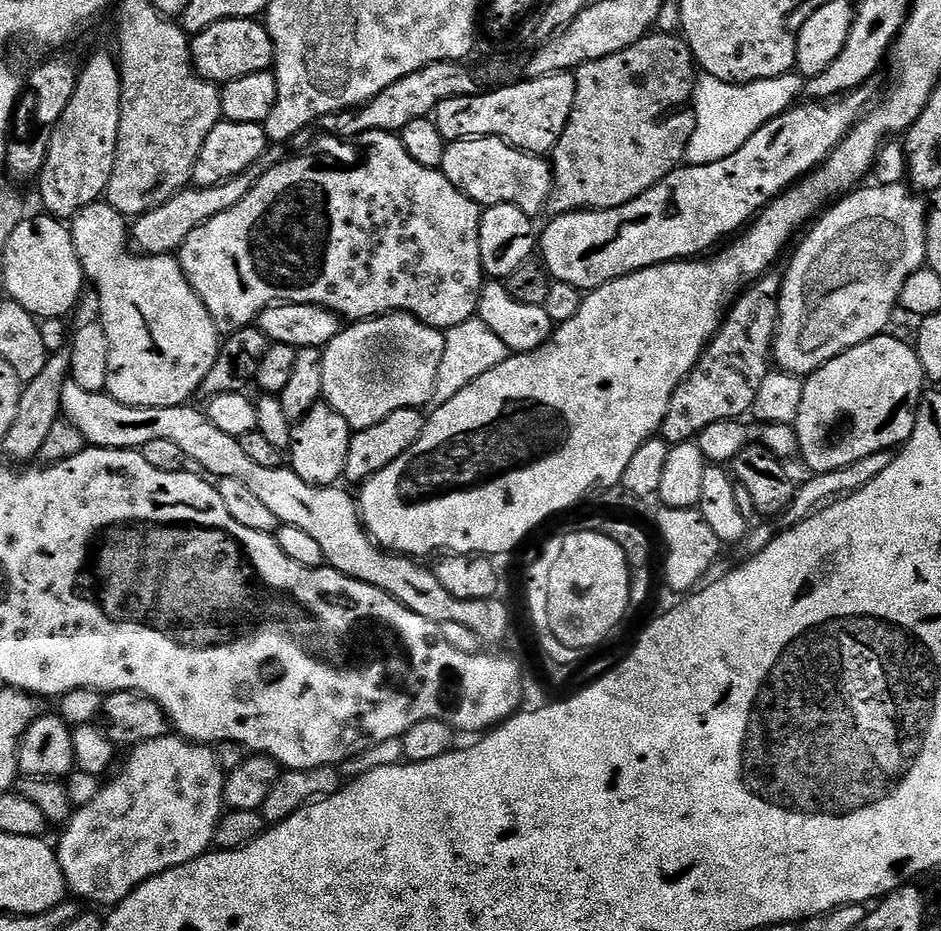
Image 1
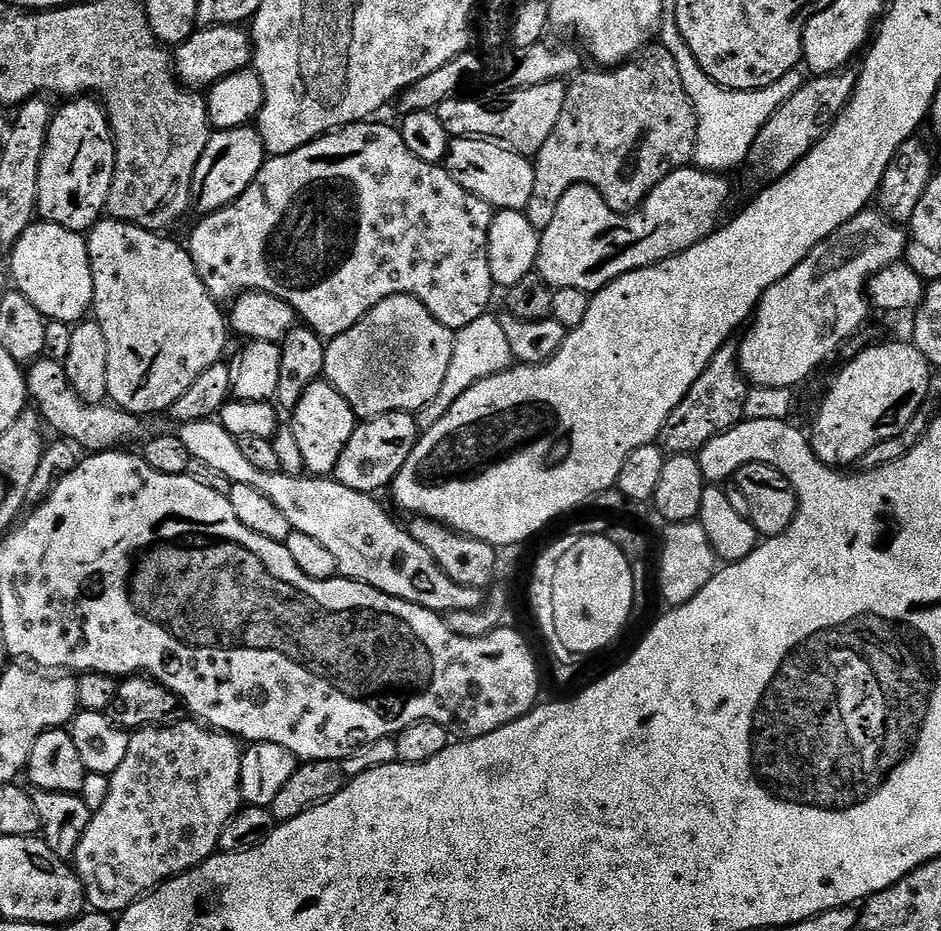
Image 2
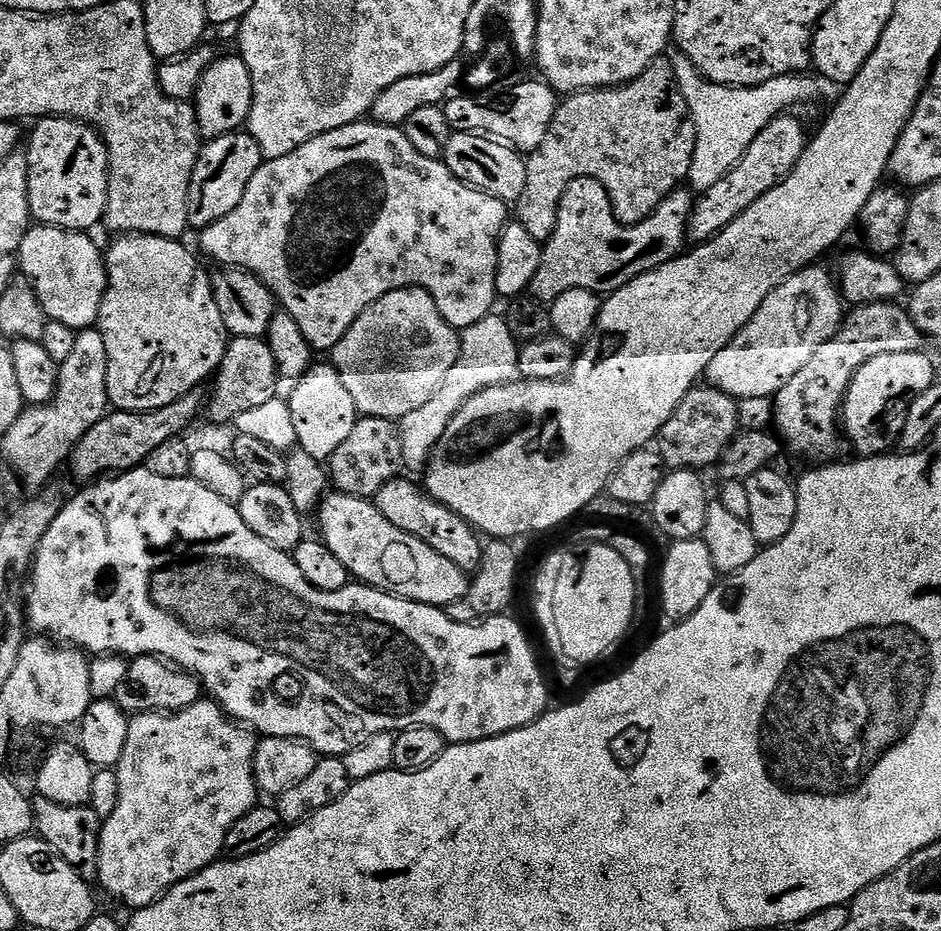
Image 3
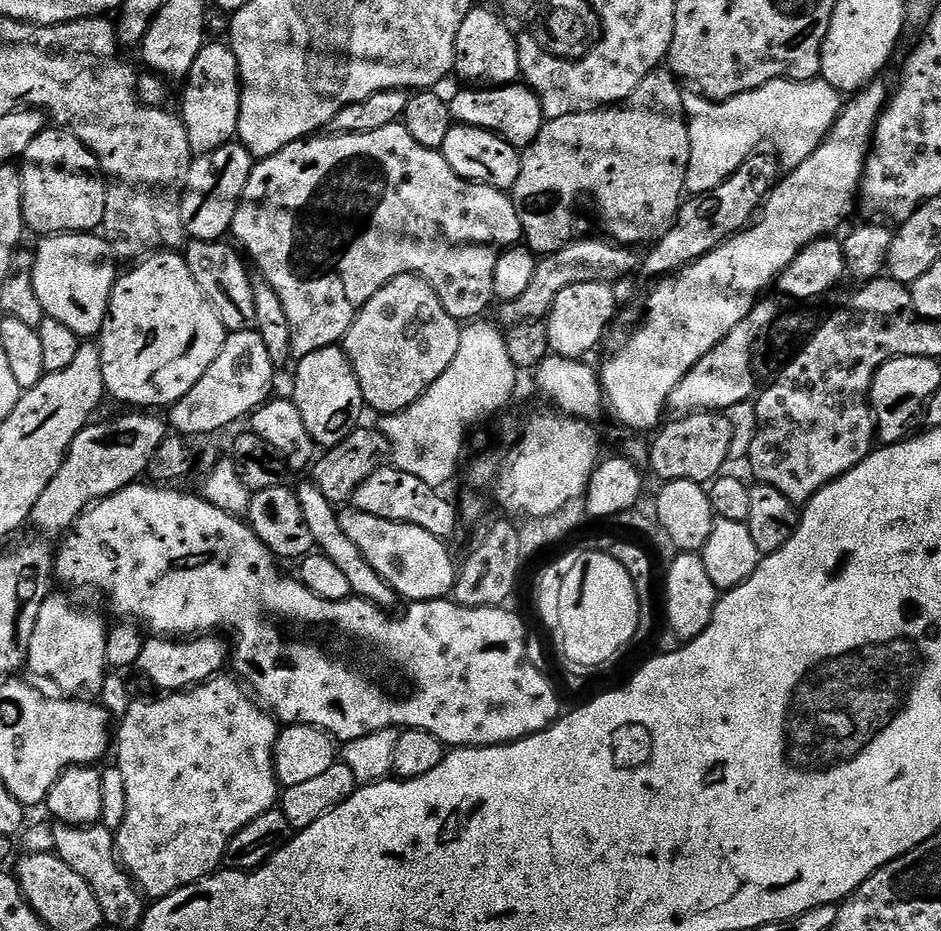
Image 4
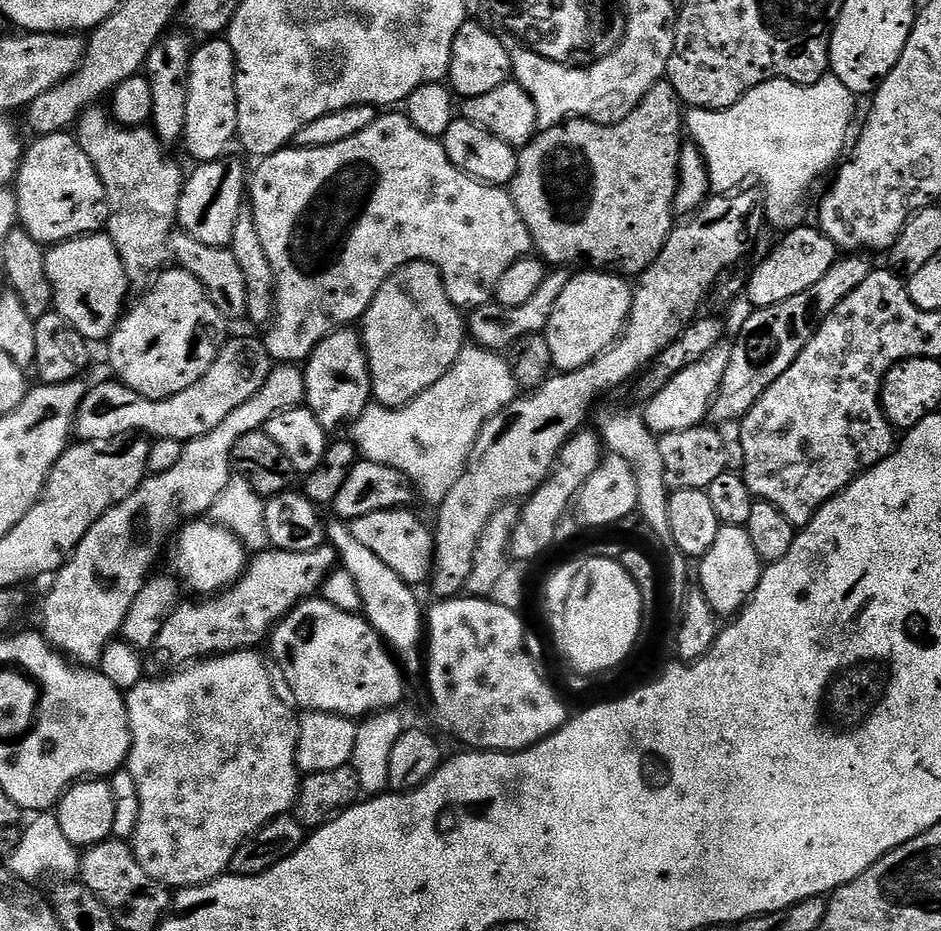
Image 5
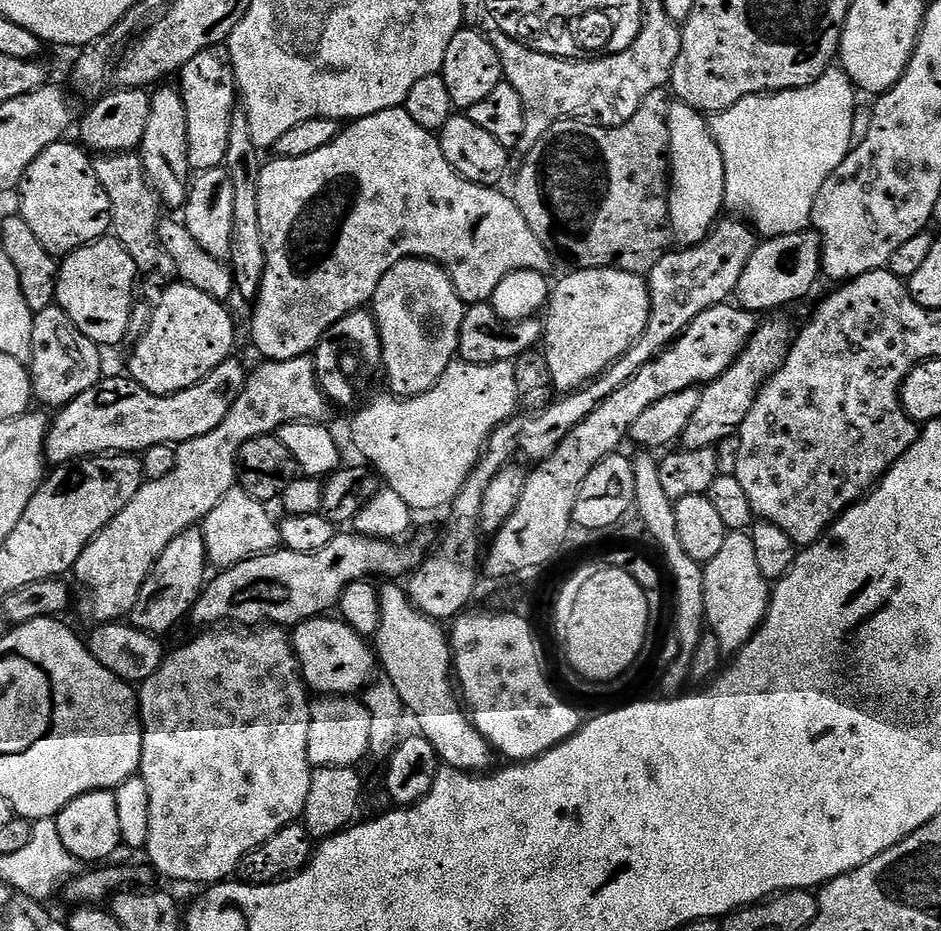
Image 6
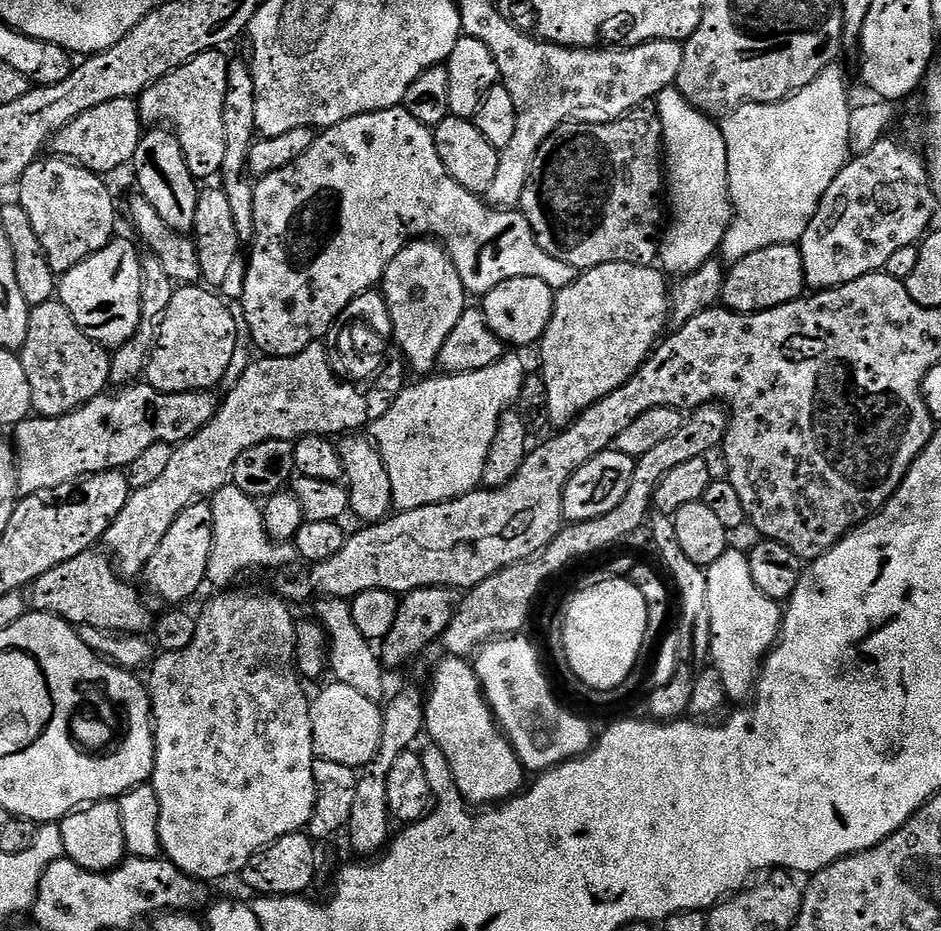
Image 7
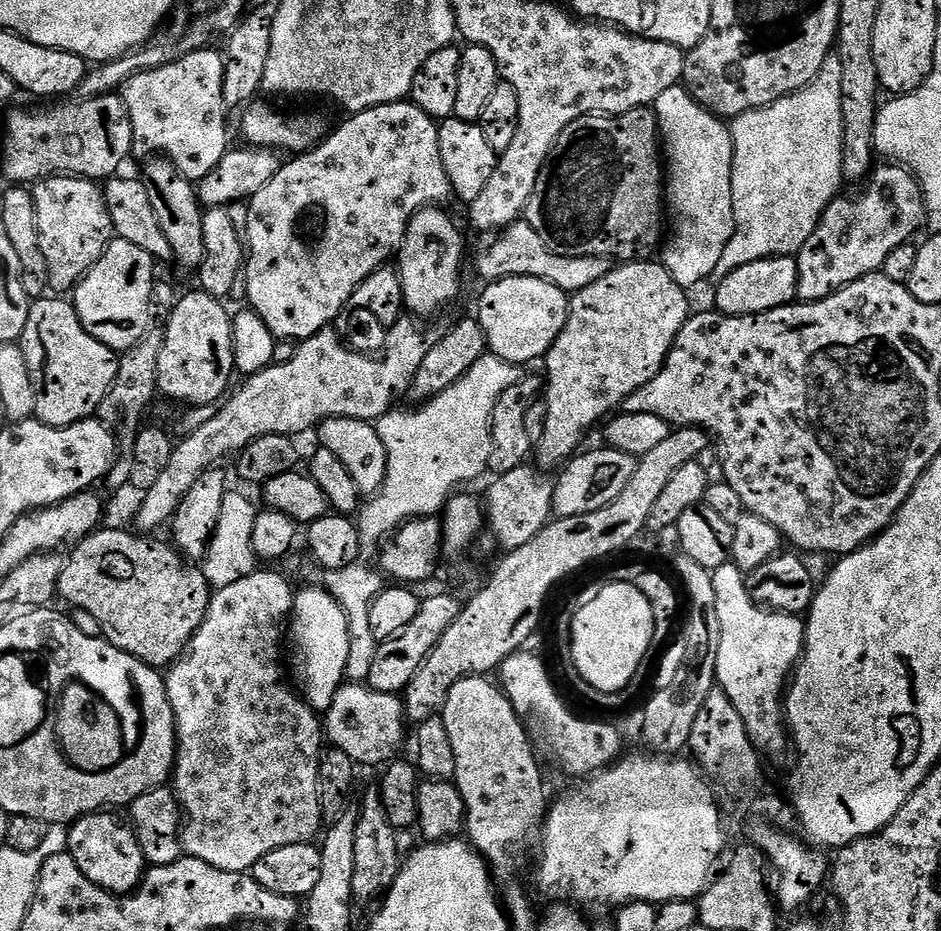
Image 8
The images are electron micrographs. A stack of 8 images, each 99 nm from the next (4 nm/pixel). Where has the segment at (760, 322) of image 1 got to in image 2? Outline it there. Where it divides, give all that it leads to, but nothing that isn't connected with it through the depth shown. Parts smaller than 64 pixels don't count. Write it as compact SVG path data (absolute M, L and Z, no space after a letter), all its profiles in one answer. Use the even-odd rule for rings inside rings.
M729 342L714 354L710 366L702 370L698 382L690 386L686 398L666 418L658 443L668 456L696 456L712 438L718 438L726 430L745 419L748 407L749 381L739 366L740 350L735 343Z

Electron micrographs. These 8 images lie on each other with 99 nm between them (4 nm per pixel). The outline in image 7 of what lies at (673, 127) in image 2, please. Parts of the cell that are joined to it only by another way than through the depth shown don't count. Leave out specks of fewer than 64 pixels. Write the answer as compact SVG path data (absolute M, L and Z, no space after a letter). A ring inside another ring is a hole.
M641 106L634 112L628 113L626 116L619 118L608 118L603 121L605 124L576 124L580 122L569 122L563 124L550 138L546 138L546 142L542 142L542 146L538 150L538 154L532 163L532 173L528 179L528 185L524 191L524 198L522 201L522 211L524 217L530 222L530 226L534 230L534 234L538 238L538 246L542 246L542 250L546 250L546 254L554 254L554 258L558 258L558 262L566 262L570 266L574 266L578 270L587 270L594 266L606 266L607 264L647 264L649 266L657 263L660 254L660 241L662 233L666 227L666 165L664 163L664 135L662 134L662 122L660 115L656 113L655 107Z

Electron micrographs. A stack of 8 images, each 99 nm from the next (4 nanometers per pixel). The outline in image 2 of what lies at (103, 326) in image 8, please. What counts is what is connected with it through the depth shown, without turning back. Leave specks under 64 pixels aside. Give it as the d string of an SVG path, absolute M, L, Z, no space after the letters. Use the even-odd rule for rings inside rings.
M34 222L18 238L18 242L10 250L12 256L12 272L10 280L15 291L26 294L34 306L48 320L57 320L63 324L72 326L83 321L89 315L94 294L94 278L90 270L90 254L88 253L88 241L81 233L71 232L57 224L47 222Z

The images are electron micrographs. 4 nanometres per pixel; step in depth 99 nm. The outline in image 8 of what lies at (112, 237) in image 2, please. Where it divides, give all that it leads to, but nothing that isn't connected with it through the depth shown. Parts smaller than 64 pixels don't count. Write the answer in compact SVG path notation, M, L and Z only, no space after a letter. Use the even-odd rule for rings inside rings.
M195 290L189 296L181 295L176 307L171 309L168 328L163 329L164 345L158 354L158 392L161 397L181 400L184 406L195 406L214 402L227 390L227 384L234 375L235 356L232 349L232 321L221 301L216 300L203 290Z

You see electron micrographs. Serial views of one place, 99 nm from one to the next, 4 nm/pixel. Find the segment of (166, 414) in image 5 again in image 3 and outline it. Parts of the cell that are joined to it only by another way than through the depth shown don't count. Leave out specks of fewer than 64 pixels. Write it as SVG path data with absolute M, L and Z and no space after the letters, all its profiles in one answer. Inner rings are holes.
M238 336L229 339L228 348L224 351L224 357L211 384L212 396L210 392L206 400L206 416L208 412L209 418L216 424L231 425L238 418L238 414L270 402L270 398L277 396L276 367L267 339L259 336Z

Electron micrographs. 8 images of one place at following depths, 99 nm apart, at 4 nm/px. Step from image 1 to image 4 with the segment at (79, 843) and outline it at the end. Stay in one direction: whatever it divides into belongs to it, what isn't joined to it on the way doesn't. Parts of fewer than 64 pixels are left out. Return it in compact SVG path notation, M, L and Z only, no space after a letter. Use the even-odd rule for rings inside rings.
M228 674L214 676L204 684L196 685L195 688L161 695L159 697L161 700L133 699L130 710L126 710L126 714L119 721L120 729L117 732L115 729L114 756L116 752L116 760L114 760L114 767L122 774L122 782L126 782L126 818L122 818L122 826L115 829L114 832L116 854L124 871L132 877L136 887L144 893L145 897L151 898L153 901L174 894L174 890L178 890L182 886L211 876L224 864L226 846L230 846L230 838L234 838L234 834L238 834L238 830L242 830L242 826L250 826L250 822L254 822L254 818L258 818L258 814L266 814L272 808L277 807L282 795L281 786L276 781L274 758L272 757L272 751L276 745L278 721L249 695L245 685L239 679L229 676Z

